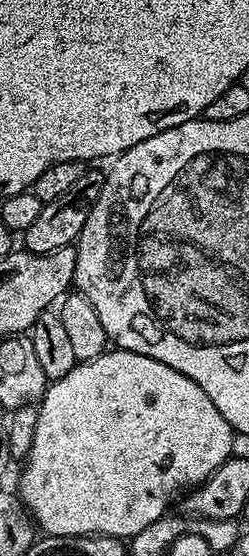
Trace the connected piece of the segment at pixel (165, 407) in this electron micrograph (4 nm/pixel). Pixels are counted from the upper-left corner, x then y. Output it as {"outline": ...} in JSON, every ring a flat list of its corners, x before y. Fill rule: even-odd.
{"outline":[[106,350,99,358,78,363,63,378,52,381,46,387,44,398,39,401,38,425,35,426,34,441,28,456,23,460,25,469,21,472,21,490,19,497,29,514,35,521,36,527,46,536,115,536,131,538,139,534,146,526,151,526,160,516,170,511,169,503,180,494,184,488,196,489,204,484,212,472,219,470,223,462,232,456,231,442,233,441,233,427,219,414,215,402,207,398,207,394,193,381,179,370,171,370,163,362,155,358,147,358,143,354,135,354,124,350]]}

